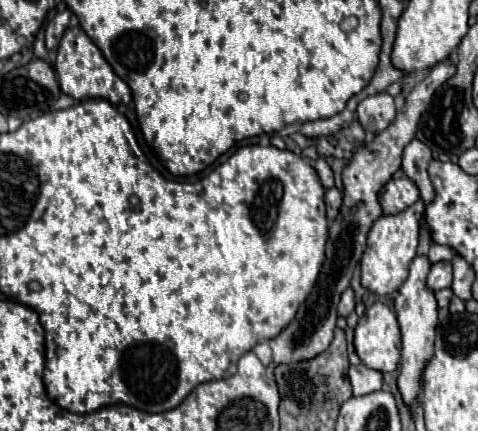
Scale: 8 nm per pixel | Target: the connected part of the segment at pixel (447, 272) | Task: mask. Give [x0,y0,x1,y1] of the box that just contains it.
[427,262,453,292]

